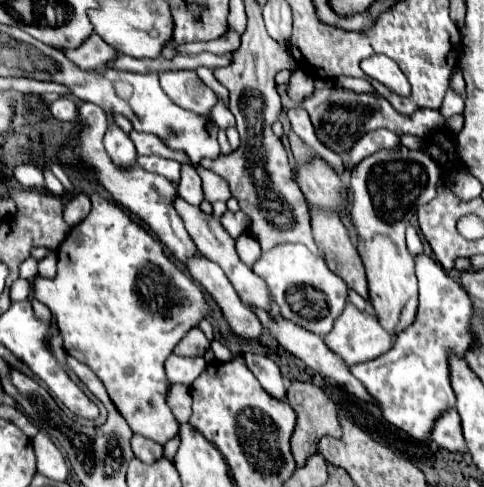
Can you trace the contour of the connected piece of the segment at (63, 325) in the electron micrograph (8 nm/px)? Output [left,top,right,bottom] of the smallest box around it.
[33,194,209,445]

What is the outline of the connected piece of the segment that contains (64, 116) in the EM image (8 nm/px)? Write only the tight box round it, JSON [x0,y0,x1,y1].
[49,98,79,122]

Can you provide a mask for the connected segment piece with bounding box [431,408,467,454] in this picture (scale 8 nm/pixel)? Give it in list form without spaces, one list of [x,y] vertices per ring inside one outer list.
[[[455,408],[451,412],[447,412],[447,416],[439,418],[439,424],[435,424],[435,434],[431,438],[441,448],[447,448],[449,452],[457,452],[457,454],[467,452],[465,438],[461,432],[461,420],[459,420],[459,414]]]

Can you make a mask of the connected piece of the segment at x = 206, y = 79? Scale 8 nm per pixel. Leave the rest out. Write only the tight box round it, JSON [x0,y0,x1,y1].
[197,67,229,108]

